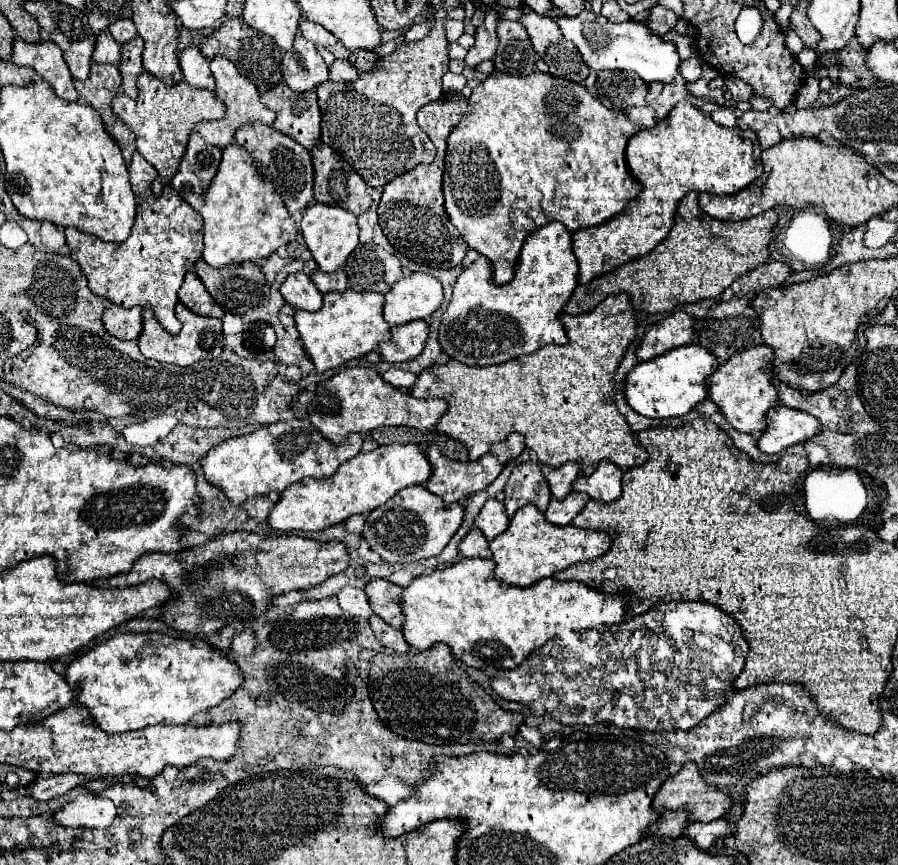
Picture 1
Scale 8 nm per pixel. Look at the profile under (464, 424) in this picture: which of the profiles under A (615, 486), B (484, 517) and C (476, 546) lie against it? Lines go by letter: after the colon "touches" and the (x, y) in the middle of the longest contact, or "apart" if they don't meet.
A: touches (601, 461)
B: apart
C: apart

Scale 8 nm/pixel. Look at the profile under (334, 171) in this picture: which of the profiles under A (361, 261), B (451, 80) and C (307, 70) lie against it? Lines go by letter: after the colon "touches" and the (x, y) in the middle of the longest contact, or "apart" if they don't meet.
A: apart
B: apart
C: apart

